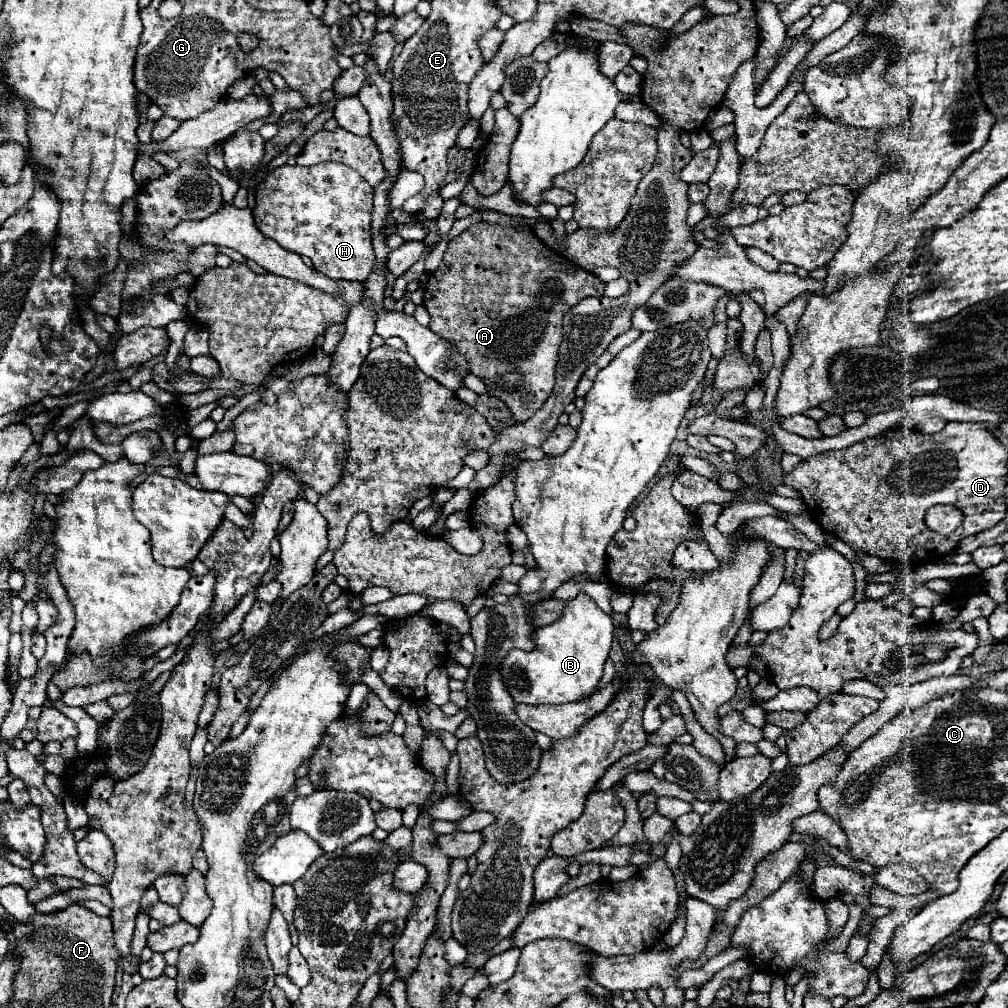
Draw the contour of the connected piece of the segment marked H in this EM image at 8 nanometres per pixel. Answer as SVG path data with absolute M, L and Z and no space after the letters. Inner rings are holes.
M281 165L257 187L257 205L253 215L265 237L277 241L287 251L309 257L313 267L329 279L363 283L375 263L369 227L371 209L373 187L347 165Z

